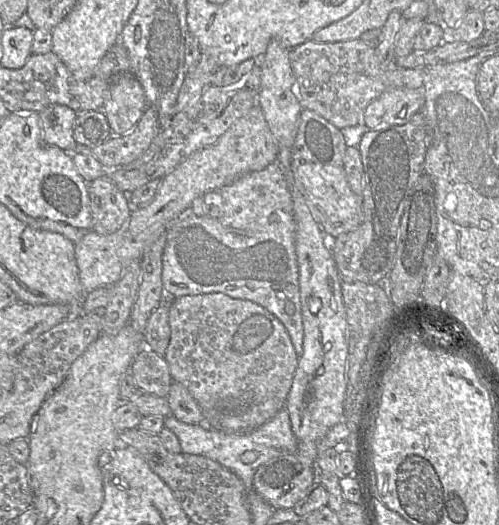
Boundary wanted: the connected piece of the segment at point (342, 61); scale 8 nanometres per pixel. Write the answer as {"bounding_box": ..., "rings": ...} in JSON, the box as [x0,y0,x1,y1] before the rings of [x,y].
{"bounding_box":[289,38,426,129],"rings":[[[361,38],[338,42],[309,39],[289,49],[289,60],[302,108],[317,112],[339,129],[362,124],[367,106],[389,88],[422,88],[426,75],[424,68],[394,66],[382,70],[376,45]]]}

